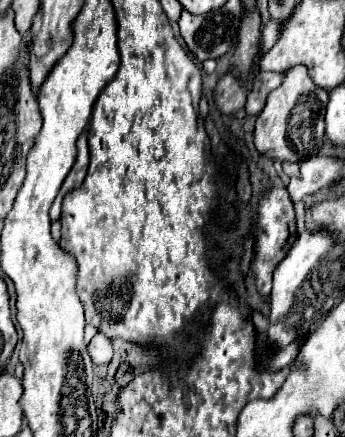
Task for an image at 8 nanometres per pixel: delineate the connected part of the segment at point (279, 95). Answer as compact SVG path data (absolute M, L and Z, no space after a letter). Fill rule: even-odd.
M290 68L282 84L268 96L264 110L256 118L254 148L260 156L280 162L304 162L320 152L324 142L324 112L328 92L316 88L308 76L308 68Z

